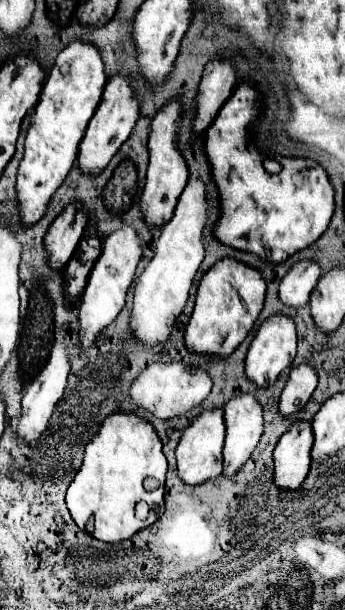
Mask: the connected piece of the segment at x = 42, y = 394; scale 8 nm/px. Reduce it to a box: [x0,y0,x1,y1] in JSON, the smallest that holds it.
[18,342,70,440]

